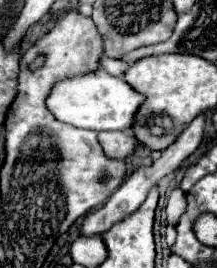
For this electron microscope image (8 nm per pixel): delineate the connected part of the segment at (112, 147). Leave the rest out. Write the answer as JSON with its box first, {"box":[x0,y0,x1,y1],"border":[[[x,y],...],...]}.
{"box":[98,131,140,159],"border":[[[102,131],[98,133],[98,141],[104,147],[104,153],[112,159],[126,159],[140,145],[140,141],[126,131]]]}

